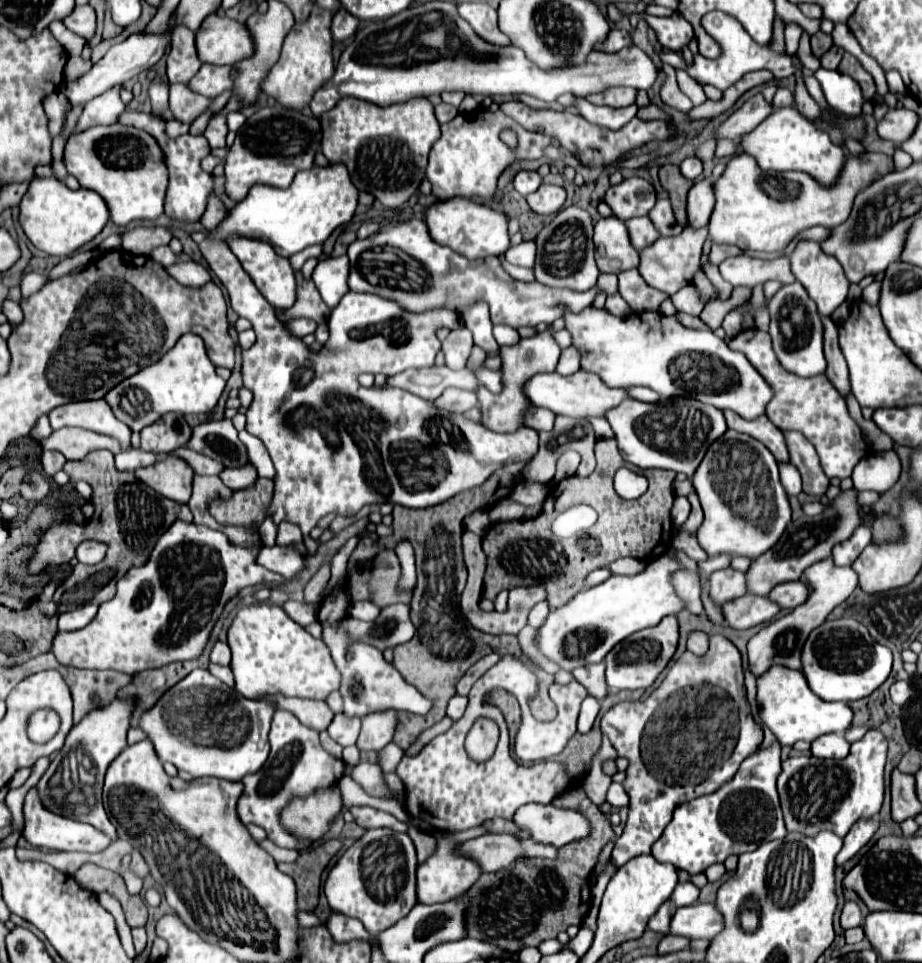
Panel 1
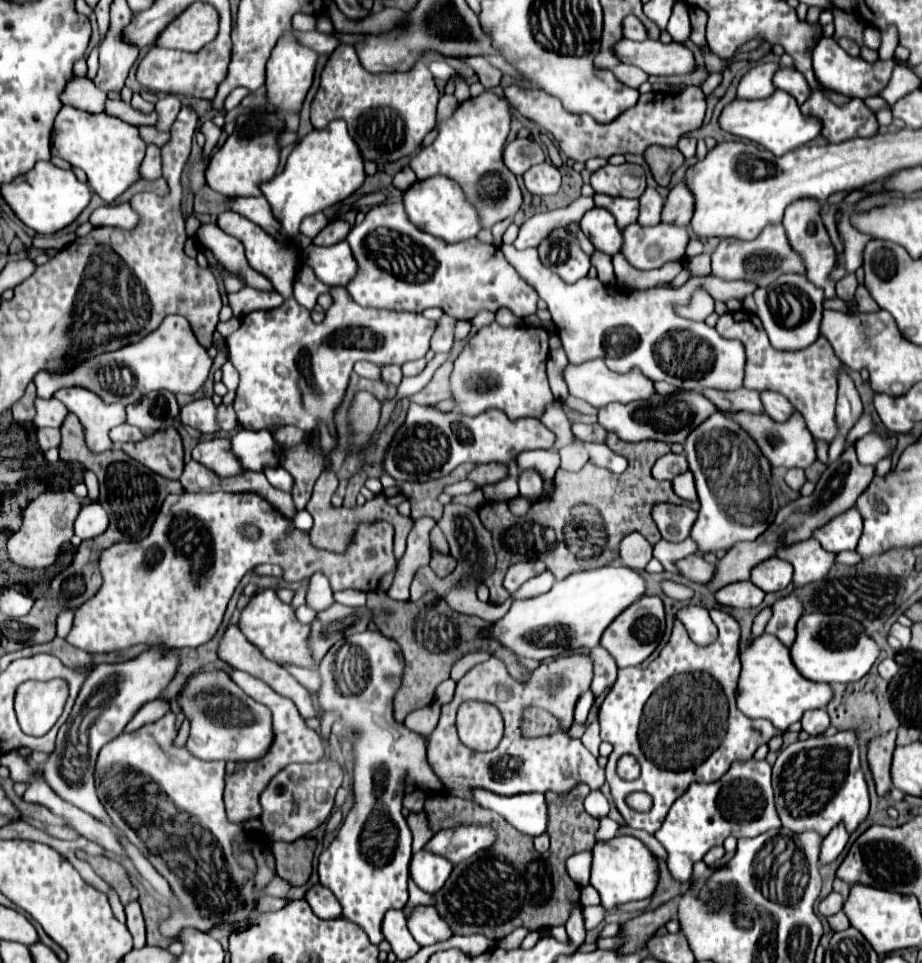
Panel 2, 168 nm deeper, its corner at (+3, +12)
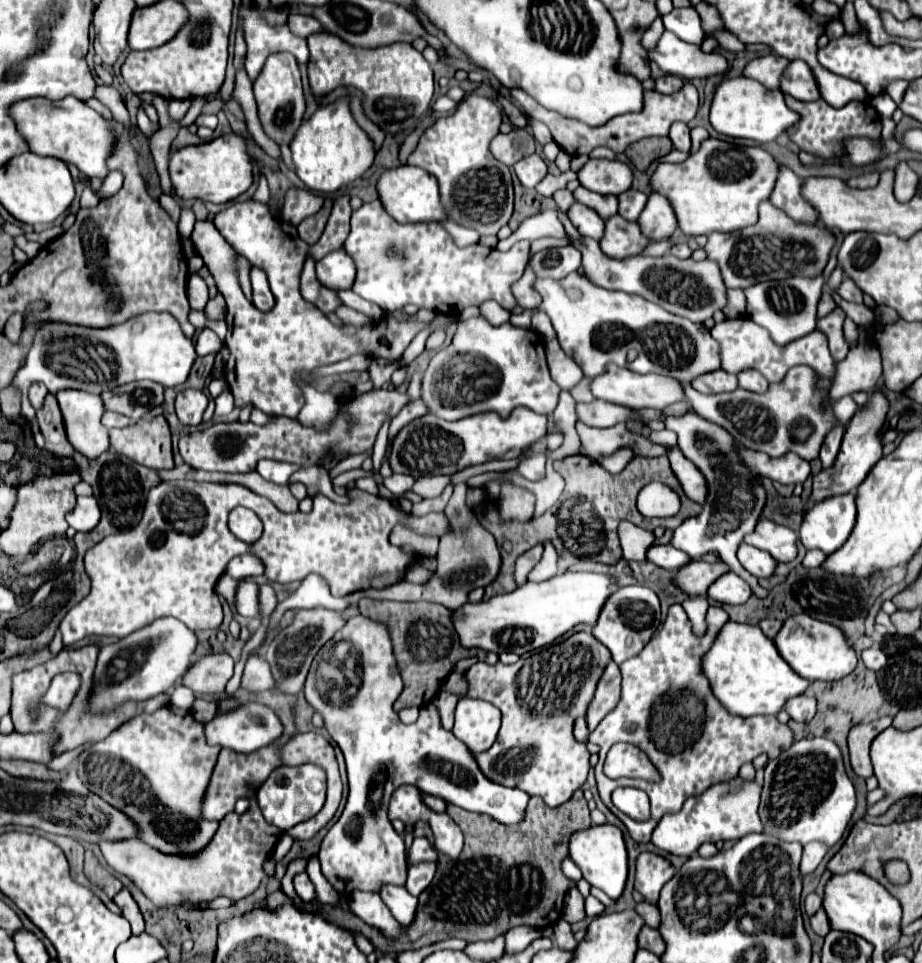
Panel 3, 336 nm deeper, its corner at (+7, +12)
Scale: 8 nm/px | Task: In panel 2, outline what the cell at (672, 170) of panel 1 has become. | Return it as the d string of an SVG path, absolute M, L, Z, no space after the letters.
M651 145L647 151L645 151L645 161L651 169L651 175L653 179L667 187L669 185L669 179L671 179L671 173L683 165L683 155L679 153L677 147L659 147L659 145Z

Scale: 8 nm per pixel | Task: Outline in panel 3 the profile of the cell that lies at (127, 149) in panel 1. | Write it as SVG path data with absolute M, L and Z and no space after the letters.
M39 97L27 99L11 107L11 117L15 119L19 133L27 139L33 153L73 163L89 179L103 181L109 175L107 159L111 157L111 153L115 153L117 135L111 129L109 121L83 101L75 97L65 97L59 103Z

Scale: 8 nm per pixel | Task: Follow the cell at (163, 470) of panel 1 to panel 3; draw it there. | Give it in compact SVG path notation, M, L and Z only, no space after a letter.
M155 417L151 421L141 419L125 429L111 429L111 447L137 461L139 465L151 469L173 469L171 453L171 433L165 417Z

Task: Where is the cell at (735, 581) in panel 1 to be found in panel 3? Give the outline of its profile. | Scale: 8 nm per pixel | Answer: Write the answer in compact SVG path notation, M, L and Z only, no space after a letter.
M653 545L651 549L647 549L647 561L667 569L667 571L679 571L683 565L691 563L691 557L679 549L675 549L673 545Z

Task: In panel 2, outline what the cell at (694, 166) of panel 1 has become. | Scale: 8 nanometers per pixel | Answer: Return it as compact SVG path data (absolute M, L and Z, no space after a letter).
M681 137L679 143L677 143L677 149L685 155L685 159L691 159L695 155L695 145L697 145L697 139L693 139L693 137Z

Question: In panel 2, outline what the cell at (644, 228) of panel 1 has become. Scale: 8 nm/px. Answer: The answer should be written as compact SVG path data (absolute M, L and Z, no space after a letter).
M595 193L595 195L593 195L593 201L595 201L597 207L607 209L607 211L615 217L619 229L623 229L623 227L627 227L629 223L635 223L635 221L637 221L637 215L639 215L639 201L637 201L637 199L611 197L611 195Z

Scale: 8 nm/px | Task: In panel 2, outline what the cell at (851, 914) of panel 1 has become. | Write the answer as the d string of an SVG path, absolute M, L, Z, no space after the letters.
M829 893L821 903L819 903L819 913L823 917L829 917L831 913L839 913L843 907L843 897L839 893Z

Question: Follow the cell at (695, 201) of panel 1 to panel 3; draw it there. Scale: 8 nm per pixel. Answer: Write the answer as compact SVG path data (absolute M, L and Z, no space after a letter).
M659 193L649 195L649 201L647 201L637 223L641 225L641 231L651 241L667 239L677 229L675 211L671 209L671 203L667 201L667 197L663 197Z

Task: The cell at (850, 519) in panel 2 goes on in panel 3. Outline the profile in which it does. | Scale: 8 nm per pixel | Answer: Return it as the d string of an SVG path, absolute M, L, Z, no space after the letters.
M841 495L813 505L803 519L799 537L805 549L821 549L827 555L843 547L855 527L855 495Z

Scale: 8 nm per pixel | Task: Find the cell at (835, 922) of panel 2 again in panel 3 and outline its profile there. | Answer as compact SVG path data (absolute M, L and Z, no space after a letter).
M819 909L819 911L811 917L811 927L813 927L813 931L815 931L817 935L821 935L821 937L825 937L825 935L831 931L831 923L827 921L825 909Z

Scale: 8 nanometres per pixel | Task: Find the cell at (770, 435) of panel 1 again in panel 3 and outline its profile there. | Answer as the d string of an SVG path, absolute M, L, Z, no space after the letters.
M713 371L713 373L705 373L701 377L697 377L693 383L691 383L699 393L727 393L727 391L735 391L739 387L737 383L737 377L727 373L727 371Z

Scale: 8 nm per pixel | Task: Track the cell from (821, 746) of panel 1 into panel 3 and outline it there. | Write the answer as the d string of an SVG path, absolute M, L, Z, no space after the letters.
M799 695L799 697L793 697L787 701L785 705L785 711L791 715L793 721L801 721L801 723L809 723L813 717L815 717L815 711L817 711L817 701L813 695Z

